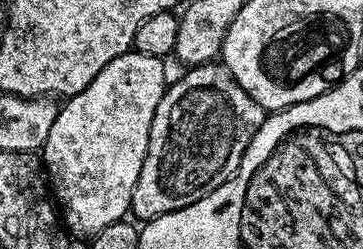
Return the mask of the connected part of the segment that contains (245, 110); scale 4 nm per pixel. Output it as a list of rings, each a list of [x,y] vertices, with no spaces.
[[[213,61],[187,69],[182,79],[167,85],[166,95],[156,108],[148,152],[140,168],[140,180],[136,180],[136,188],[132,188],[130,214],[141,220],[159,218],[168,212],[188,208],[188,204],[196,204],[196,200],[208,196],[210,190],[220,188],[220,184],[224,184],[238,171],[252,136],[256,136],[262,126],[263,117],[262,106],[256,104],[256,100],[252,100],[252,96],[240,88],[240,84],[236,84],[226,66]]]

